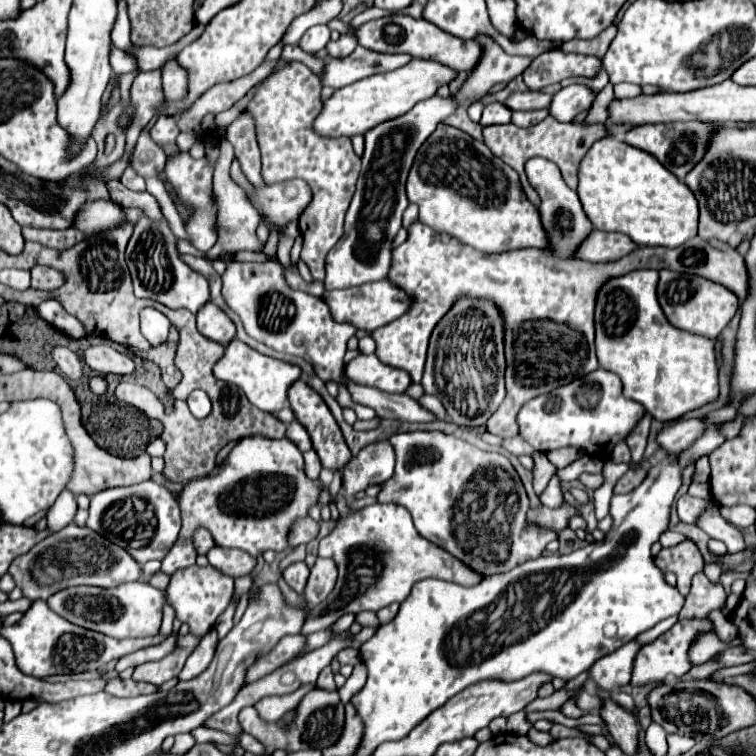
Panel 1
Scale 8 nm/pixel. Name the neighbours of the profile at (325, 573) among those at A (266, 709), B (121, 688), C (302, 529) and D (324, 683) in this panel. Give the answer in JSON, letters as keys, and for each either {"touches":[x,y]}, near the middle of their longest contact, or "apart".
{"A":"apart","B":"apart","C":"apart","D":"apart"}

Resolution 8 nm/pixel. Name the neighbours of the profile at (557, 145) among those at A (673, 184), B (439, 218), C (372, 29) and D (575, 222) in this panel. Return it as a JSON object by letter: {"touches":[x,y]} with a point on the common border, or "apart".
{"A":{"touches":[582,158]},"B":{"touches":[511,168]},"C":"apart","D":{"touches":[558,167]}}

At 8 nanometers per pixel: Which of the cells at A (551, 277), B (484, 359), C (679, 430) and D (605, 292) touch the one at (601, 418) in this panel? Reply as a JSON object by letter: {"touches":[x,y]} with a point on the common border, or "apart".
{"A":{"touches":[548,392]},"B":"apart","C":"apart","D":{"touches":[622,388]}}

